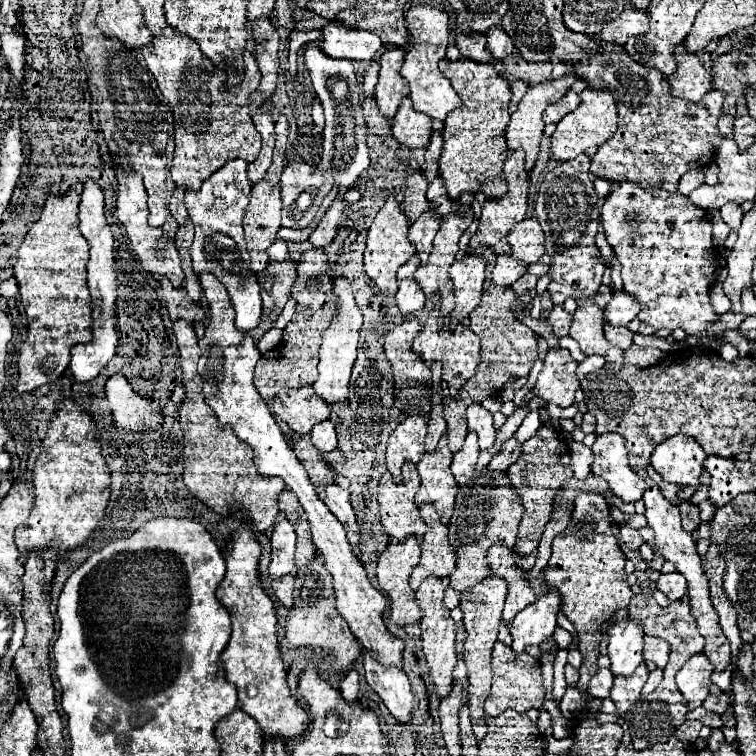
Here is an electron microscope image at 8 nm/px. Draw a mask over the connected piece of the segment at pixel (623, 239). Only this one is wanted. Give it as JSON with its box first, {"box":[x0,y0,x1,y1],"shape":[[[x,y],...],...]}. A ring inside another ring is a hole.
{"box":[601,179,717,343],"shape":[[[625,179],[615,183],[605,197],[601,225],[623,267],[623,289],[641,305],[637,319],[655,329],[681,327],[687,335],[697,335],[705,343],[711,341],[713,335],[707,335],[705,329],[717,319],[709,303],[717,261],[709,213],[681,193],[669,193]]]}

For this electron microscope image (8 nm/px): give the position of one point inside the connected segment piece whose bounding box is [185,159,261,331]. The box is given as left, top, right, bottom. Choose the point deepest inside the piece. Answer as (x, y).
(217, 210)

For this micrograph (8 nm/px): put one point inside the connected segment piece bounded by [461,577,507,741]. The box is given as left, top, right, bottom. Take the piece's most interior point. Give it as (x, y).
(482, 606)

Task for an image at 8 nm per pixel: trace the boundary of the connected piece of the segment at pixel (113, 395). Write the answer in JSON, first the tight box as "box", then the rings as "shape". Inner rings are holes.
{"box":[105,373,161,433],"shape":[[[116,373],[107,380],[105,384],[105,395],[109,399],[109,405],[111,405],[111,413],[113,413],[113,427],[117,431],[145,431],[147,429],[147,421],[151,419],[151,425],[153,425],[153,431],[155,433],[161,433],[157,431],[157,407],[153,407],[147,399],[141,399],[129,385],[129,381],[121,375]]]}

